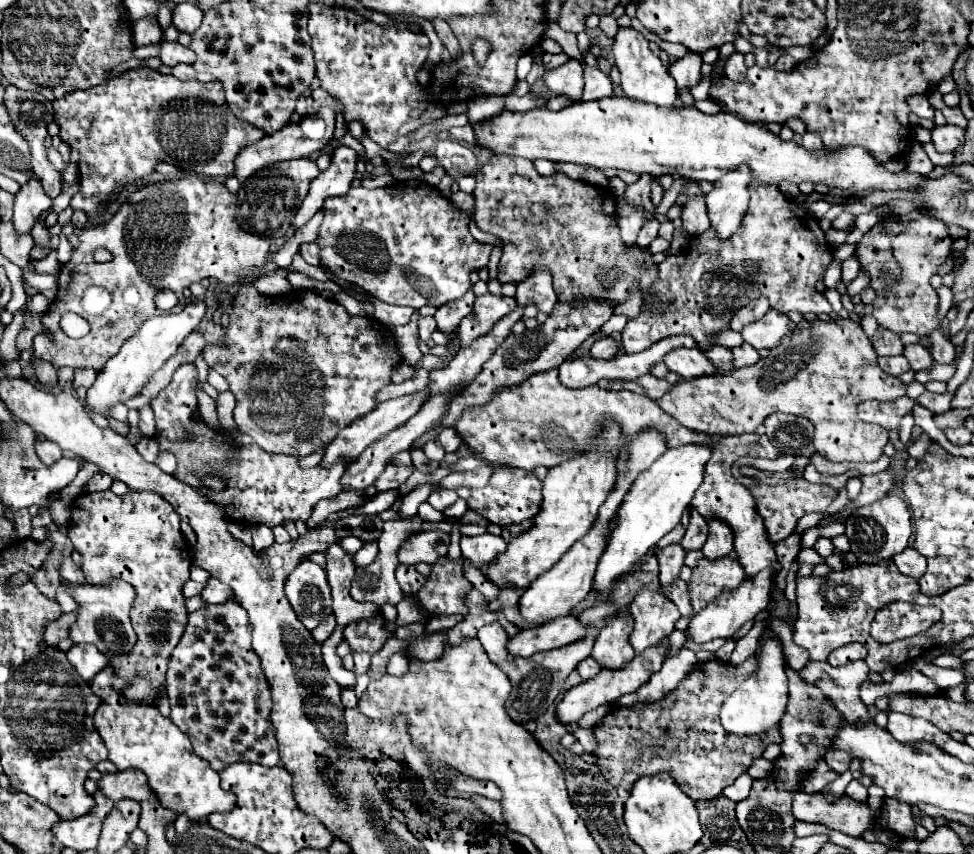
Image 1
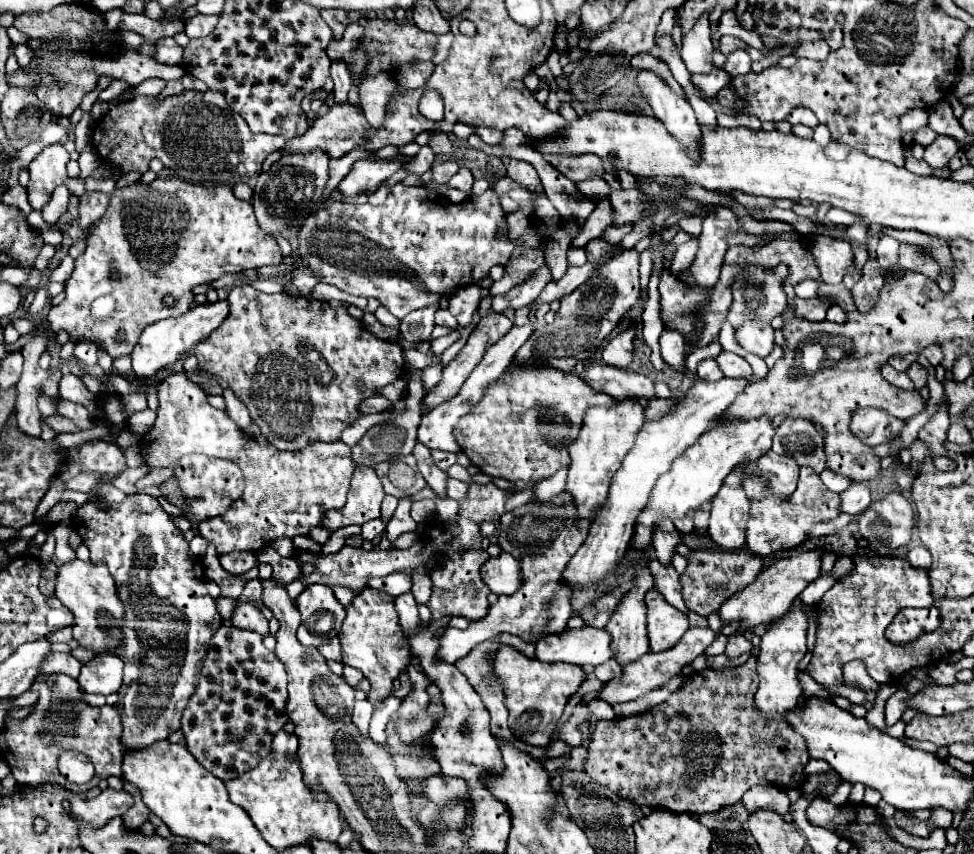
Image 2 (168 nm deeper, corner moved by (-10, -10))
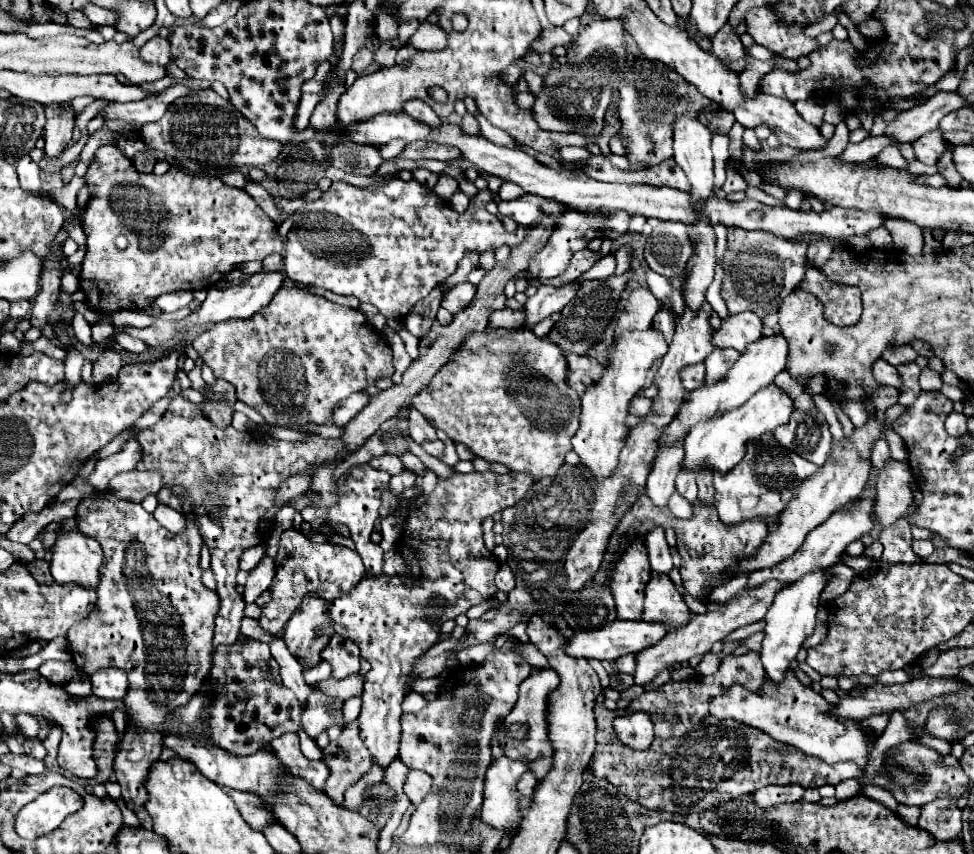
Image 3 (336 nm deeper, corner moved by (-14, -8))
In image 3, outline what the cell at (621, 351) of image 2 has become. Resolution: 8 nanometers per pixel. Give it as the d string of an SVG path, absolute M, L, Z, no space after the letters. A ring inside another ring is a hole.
M635 288L625 304L625 312L621 312L617 320L617 334L623 330L647 330L651 328L651 320L661 308L659 300L651 294L649 288Z

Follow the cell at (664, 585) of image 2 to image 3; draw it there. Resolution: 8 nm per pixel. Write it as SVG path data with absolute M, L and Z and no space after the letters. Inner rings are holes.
M653 526L647 534L645 534L645 546L649 550L649 562L651 568L655 572L661 574L669 574L669 570L673 568L673 560L669 554L669 544L665 540L663 528L661 526Z

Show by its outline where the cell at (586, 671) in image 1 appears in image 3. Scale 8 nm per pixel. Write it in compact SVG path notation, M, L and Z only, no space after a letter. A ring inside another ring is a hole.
M627 654L627 656L621 656L619 660L615 660L617 666L619 666L619 672L625 672L625 674L633 674L635 672L635 654Z

